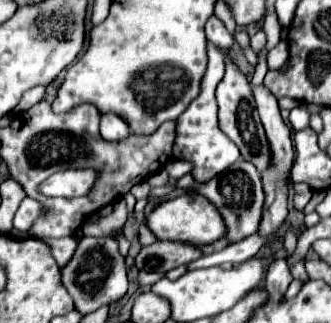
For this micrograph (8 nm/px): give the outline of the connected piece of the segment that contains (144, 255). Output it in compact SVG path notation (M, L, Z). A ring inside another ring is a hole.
M157 241L149 247L143 247L135 257L137 269L143 271L161 271L167 273L175 267L189 265L191 261L203 257L201 249L191 243L181 241Z

